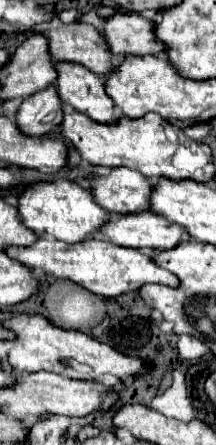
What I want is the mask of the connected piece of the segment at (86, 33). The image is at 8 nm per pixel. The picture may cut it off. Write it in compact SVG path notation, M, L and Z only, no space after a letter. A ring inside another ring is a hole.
M54 17L46 23L38 23L34 25L34 29L30 33L40 33L48 39L48 51L52 55L54 61L72 61L72 63L80 63L84 67L88 67L92 73L110 73L114 67L110 63L112 53L108 51L108 47L104 47L104 41L100 39L100 29L82 21L70 21L64 23L62 19Z

